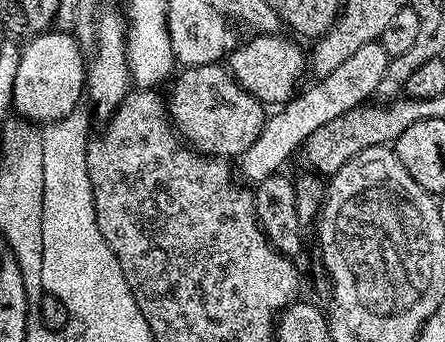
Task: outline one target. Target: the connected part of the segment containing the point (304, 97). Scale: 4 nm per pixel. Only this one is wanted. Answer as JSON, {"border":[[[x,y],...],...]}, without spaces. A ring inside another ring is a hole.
{"border":[[[379,42],[366,44],[354,51],[353,55],[350,55],[350,58],[330,75],[315,80],[312,83],[314,85],[295,94],[291,100],[275,110],[273,116],[271,114],[265,120],[258,139],[240,155],[238,164],[243,175],[250,180],[250,183],[257,183],[268,178],[270,174],[279,172],[284,167],[282,165],[286,159],[295,150],[297,152],[306,138],[318,127],[367,102],[375,94],[389,60],[388,53]]]}

